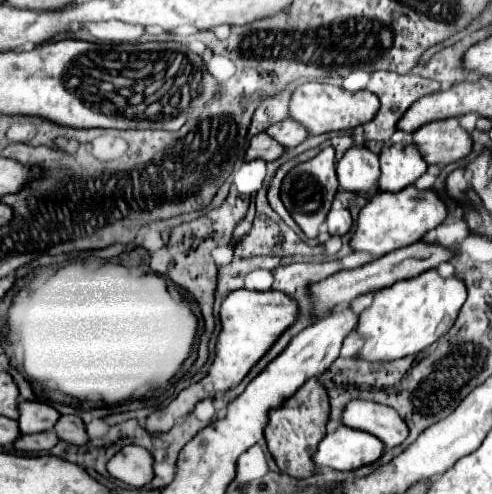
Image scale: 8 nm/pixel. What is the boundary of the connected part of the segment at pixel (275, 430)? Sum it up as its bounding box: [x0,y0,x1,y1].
[264,378,330,478]

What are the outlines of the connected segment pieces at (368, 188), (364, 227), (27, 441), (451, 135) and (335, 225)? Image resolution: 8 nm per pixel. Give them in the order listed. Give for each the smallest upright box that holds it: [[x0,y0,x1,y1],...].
[[336,146,378,194],[350,186,446,258],[12,432,58,452],[412,118,472,164],[326,208,352,234]]

